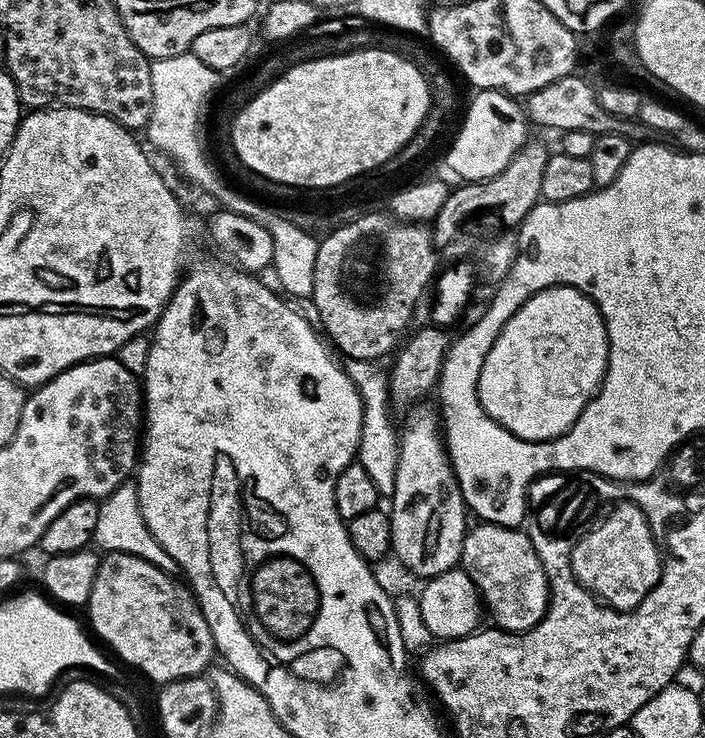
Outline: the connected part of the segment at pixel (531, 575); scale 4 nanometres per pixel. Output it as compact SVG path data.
M476 522L464 533L459 567L463 568L470 582L474 582L495 627L505 632L528 632L546 614L549 598L546 570L542 570L542 562L527 531Z

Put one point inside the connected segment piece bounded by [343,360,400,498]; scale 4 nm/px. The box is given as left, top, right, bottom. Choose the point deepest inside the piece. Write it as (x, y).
(377, 452)

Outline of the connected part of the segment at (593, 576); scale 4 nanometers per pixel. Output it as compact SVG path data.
M625 499L618 502L601 523L578 537L571 552L571 570L582 587L598 600L619 612L631 612L659 582L663 563L641 508Z

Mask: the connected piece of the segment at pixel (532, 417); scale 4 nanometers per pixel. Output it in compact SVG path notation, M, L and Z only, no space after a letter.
M558 284L555 288L547 288L538 294L534 294L529 300L513 314L506 326L498 334L494 346L490 346L490 354L486 354L486 362L482 362L482 374L478 378L478 398L490 414L506 430L510 430L518 438L523 440L552 440L556 436L561 436L564 432L570 430L570 426L582 414L582 410L592 401L596 391L599 390L600 384L604 381L604 372L608 369L608 335L602 314L598 306L584 292L578 291L577 288L571 288L565 284Z

